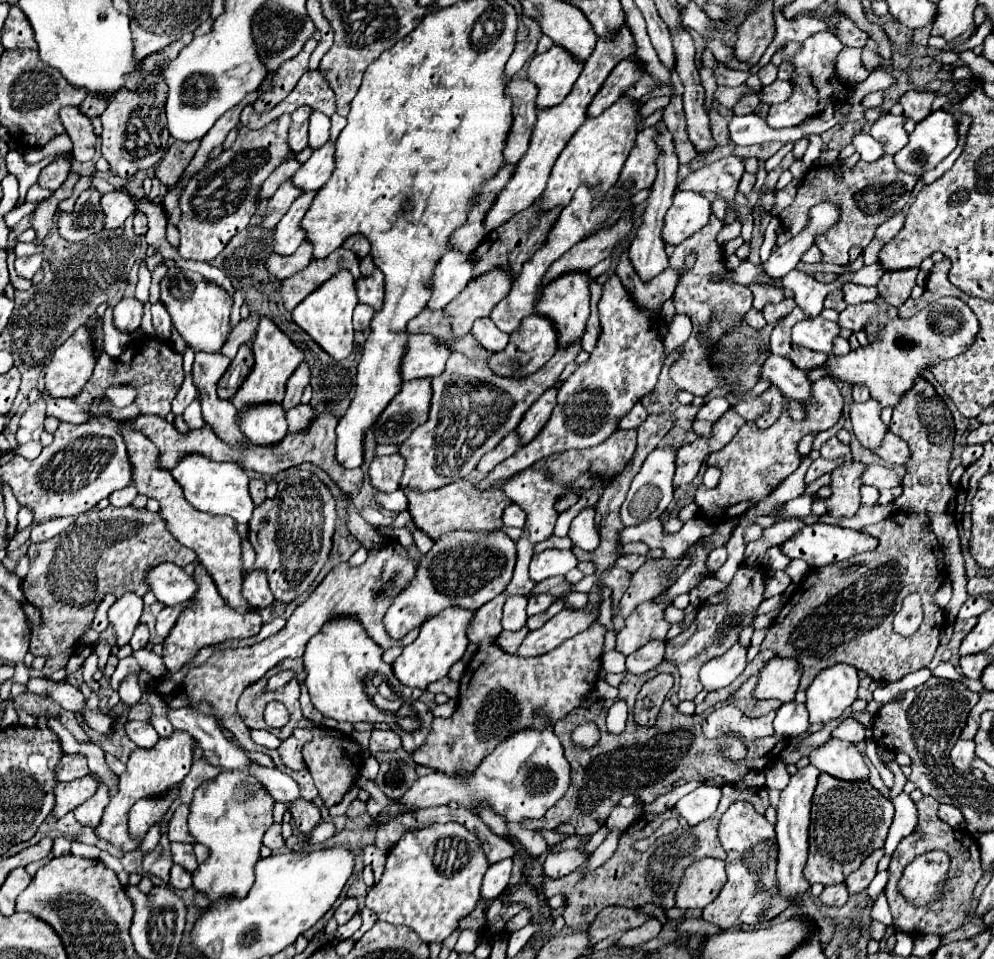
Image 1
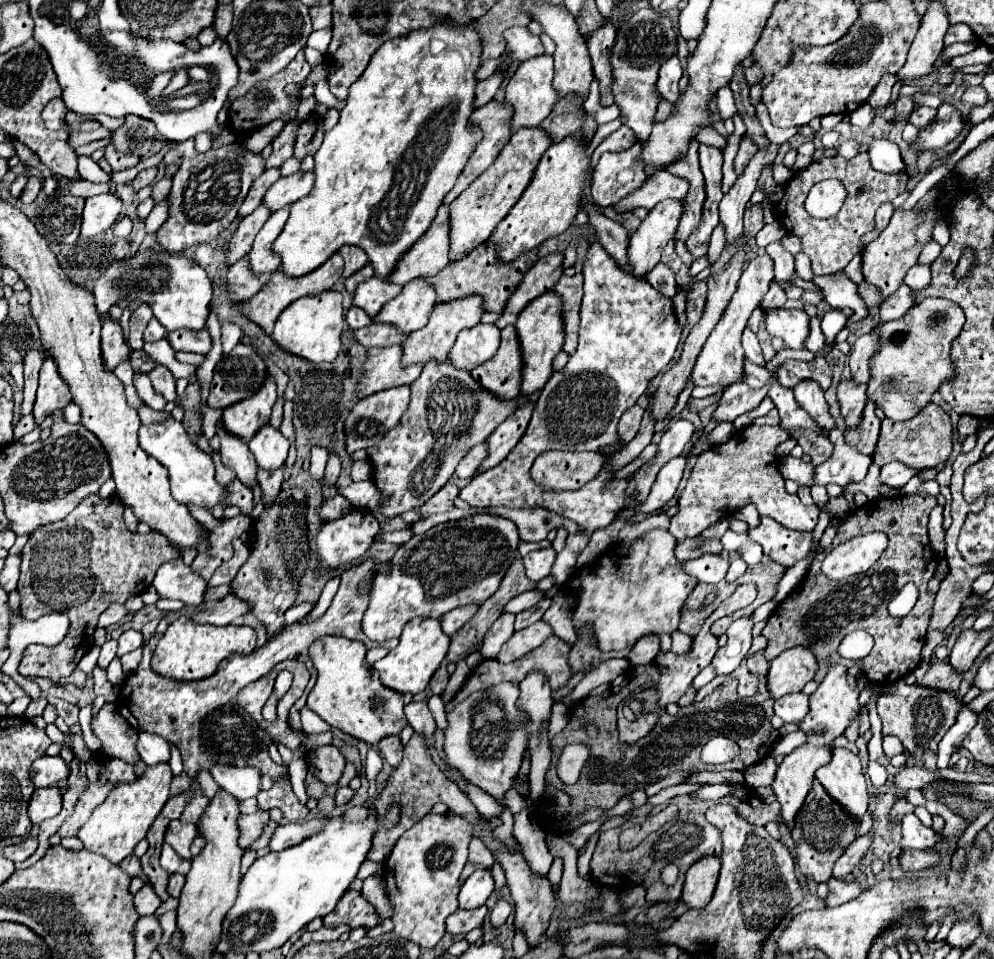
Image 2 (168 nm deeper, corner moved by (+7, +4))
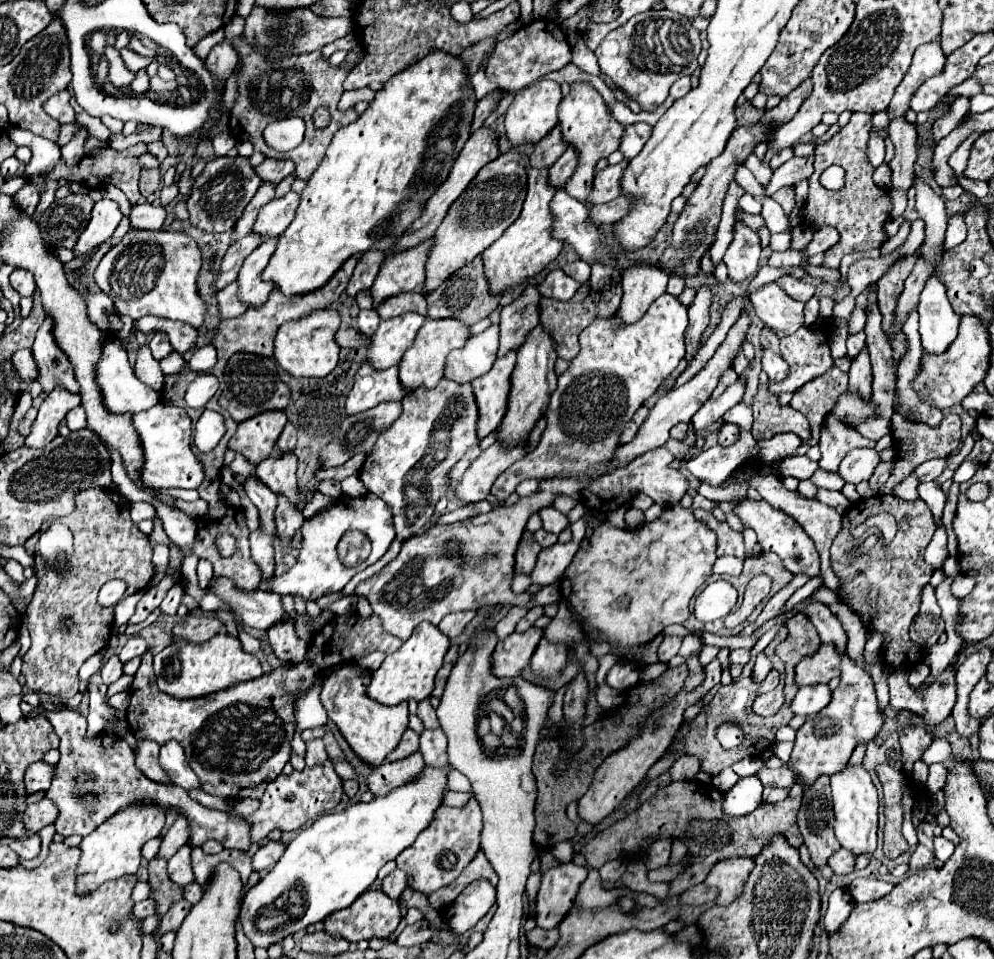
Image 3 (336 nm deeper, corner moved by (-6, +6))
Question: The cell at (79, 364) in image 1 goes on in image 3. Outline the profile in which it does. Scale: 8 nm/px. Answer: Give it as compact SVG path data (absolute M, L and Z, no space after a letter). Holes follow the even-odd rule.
M55 388L41 404L37 420L31 426L31 434L25 438L25 446L41 448L57 436L59 422L67 416L69 410L81 404L79 394L71 394L63 388Z

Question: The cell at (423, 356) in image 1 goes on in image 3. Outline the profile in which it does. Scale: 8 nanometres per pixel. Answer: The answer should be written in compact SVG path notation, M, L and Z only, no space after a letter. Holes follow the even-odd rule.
M363 364L355 374L355 384L345 402L345 414L353 416L365 412L381 402L403 400L405 390L397 380L397 366L387 370L373 370L369 364Z

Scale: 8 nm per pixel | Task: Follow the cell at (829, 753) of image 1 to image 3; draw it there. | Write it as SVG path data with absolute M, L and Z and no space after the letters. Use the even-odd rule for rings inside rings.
M849 766L831 776L833 788L833 812L835 812L835 836L839 844L855 856L873 854L877 848L877 788L871 782L869 772L863 766Z

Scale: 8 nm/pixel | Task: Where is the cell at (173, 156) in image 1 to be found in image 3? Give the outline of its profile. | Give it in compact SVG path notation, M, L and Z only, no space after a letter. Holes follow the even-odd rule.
M141 170L141 176L139 176L139 192L143 198L149 198L161 184L161 174L159 170Z

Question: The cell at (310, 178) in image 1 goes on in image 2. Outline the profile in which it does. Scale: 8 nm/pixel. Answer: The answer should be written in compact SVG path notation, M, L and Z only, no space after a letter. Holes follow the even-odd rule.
M298 170L296 174L284 176L276 184L272 184L262 202L274 212L286 204L294 204L296 200L304 198L312 190L312 184L314 184L314 172Z

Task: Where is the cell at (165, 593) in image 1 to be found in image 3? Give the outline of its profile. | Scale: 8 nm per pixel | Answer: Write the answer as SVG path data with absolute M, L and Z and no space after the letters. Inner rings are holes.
M217 578L217 582L211 582L211 592L217 594L221 600L229 602L233 612L243 618L245 626L269 630L277 622L291 620L291 616L283 608L281 596L273 592L239 592L227 578Z

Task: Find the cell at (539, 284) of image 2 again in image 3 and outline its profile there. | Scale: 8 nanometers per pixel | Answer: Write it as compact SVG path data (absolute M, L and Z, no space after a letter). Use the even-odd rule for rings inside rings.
M529 286L513 304L501 310L501 338L497 356L505 356L509 350L519 350L525 336L539 324L539 300L541 294L535 286Z

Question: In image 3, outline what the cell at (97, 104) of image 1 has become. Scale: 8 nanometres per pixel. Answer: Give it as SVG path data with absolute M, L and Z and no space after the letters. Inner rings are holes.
M65 124L65 126L61 126L61 132L59 132L59 138L57 138L57 146L65 146L73 136L75 136L75 132L79 130L79 126L77 124Z

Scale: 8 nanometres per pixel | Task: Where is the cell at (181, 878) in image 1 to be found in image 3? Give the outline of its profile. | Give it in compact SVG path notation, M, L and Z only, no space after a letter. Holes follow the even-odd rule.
M197 882L185 886L185 890L183 890L183 898L185 898L189 904L197 904L197 902L201 900L201 896L203 896L203 888L201 888Z

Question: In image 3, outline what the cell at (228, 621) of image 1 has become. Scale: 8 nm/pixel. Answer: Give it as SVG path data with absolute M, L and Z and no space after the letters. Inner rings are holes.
M217 634L203 644L173 642L171 646L155 654L153 662L155 662L157 688L179 700L203 698L205 694L213 694L215 690L227 690L237 682L247 682L263 674L259 660L243 652L239 638L229 634Z

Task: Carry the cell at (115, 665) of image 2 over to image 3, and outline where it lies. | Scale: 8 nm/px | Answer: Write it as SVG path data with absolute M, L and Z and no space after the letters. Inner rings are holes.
M123 674L121 678L119 678L119 680L115 681L108 687L108 699L119 692L127 691L128 689L130 689L132 682L133 676Z

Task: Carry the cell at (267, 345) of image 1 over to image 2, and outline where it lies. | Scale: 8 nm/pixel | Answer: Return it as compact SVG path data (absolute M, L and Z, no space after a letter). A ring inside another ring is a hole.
M268 374L268 380L264 380L264 388L260 388L260 392L254 392L248 400L232 404L232 408L224 410L222 422L226 430L248 442L256 434L256 430L270 420L276 396L274 376Z

